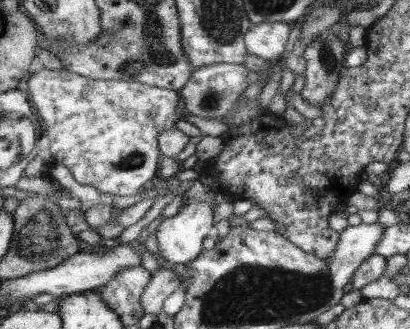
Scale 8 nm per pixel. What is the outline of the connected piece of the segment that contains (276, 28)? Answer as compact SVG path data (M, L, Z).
M286 22L251 24L244 36L246 51L265 61L279 62L286 56L285 45L289 41L291 26Z

